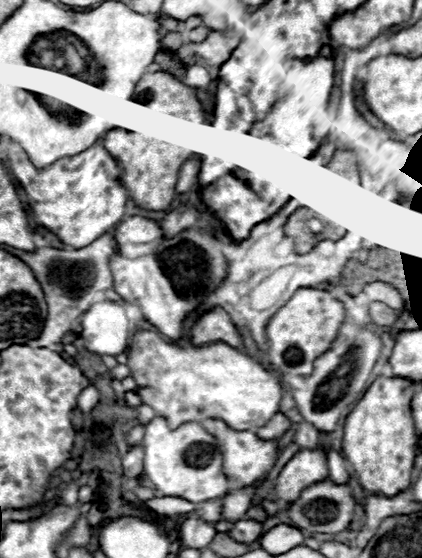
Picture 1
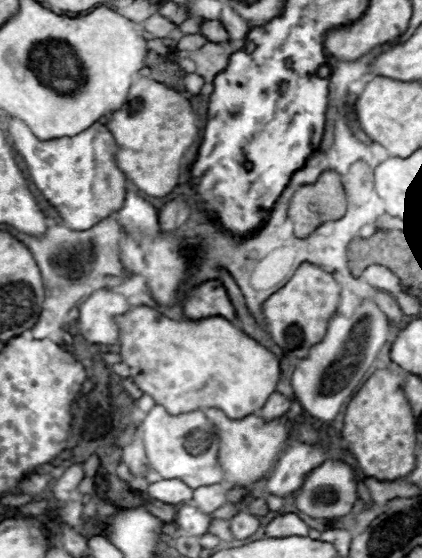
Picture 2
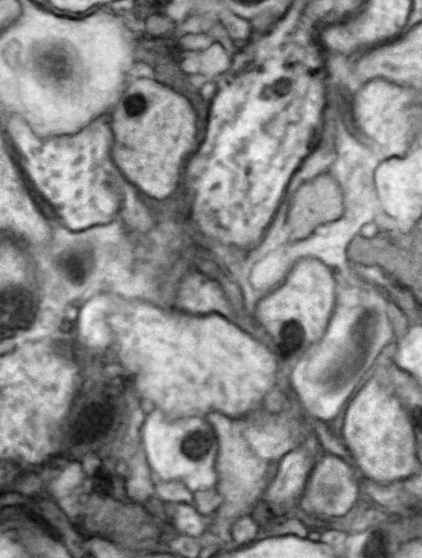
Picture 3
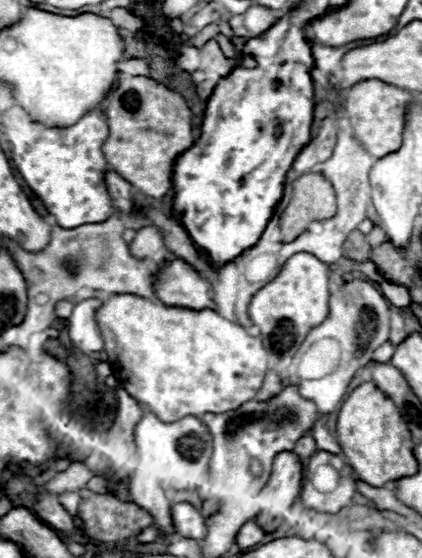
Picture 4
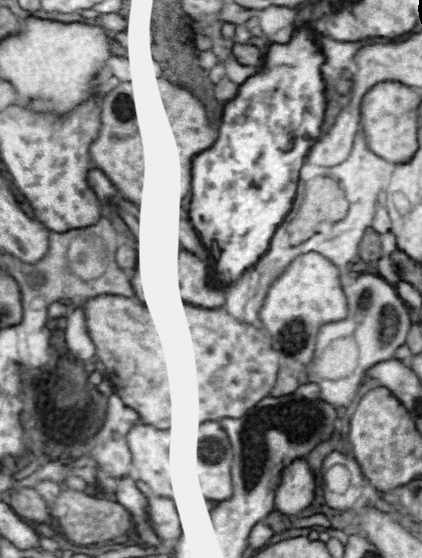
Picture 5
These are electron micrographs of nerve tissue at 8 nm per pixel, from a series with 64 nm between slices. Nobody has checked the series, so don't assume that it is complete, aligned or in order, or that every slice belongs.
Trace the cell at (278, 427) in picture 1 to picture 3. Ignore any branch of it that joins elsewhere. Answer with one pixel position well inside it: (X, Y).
(276, 398)

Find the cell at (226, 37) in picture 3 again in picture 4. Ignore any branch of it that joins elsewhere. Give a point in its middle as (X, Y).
(229, 49)

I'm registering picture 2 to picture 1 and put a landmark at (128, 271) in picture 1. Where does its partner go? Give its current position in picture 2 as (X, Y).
(130, 252)

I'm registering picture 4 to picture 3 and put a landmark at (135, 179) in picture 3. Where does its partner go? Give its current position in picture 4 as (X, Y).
(130, 176)

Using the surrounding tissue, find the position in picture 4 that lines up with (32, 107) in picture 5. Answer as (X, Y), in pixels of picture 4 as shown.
(40, 102)

